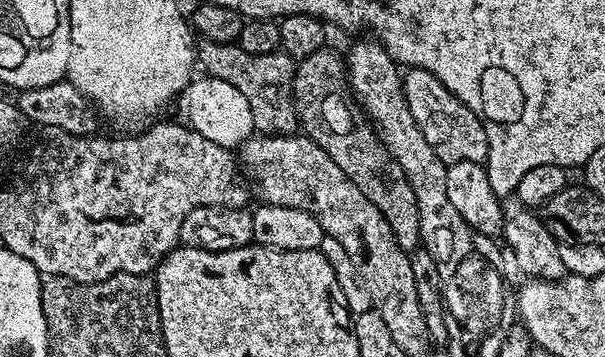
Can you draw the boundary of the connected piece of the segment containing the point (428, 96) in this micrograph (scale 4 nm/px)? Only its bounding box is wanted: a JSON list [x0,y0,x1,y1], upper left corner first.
[402,67,488,165]

